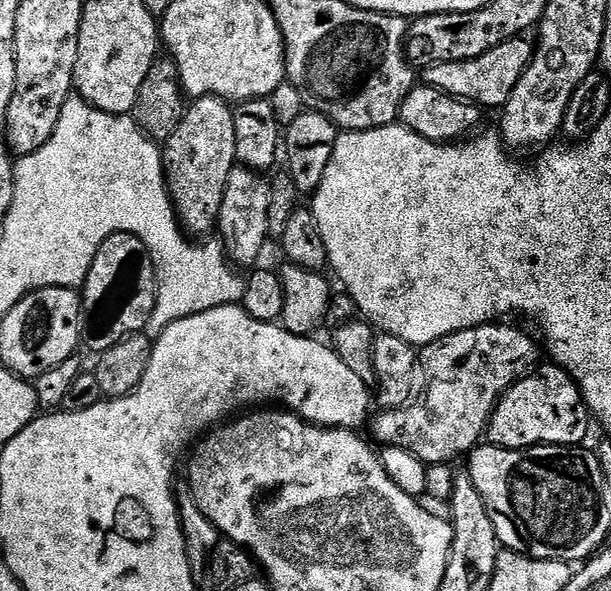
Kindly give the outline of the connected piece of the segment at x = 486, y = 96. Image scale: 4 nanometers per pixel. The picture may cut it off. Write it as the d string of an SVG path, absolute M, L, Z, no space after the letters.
M515 36L513 40L502 42L502 46L494 46L494 50L486 50L486 54L478 54L478 58L470 58L462 62L442 62L431 64L423 69L422 80L425 85L434 90L442 90L460 100L467 100L469 104L479 106L481 109L503 109L504 103L514 94L514 86L518 86L518 78L530 66L533 41L524 36Z

